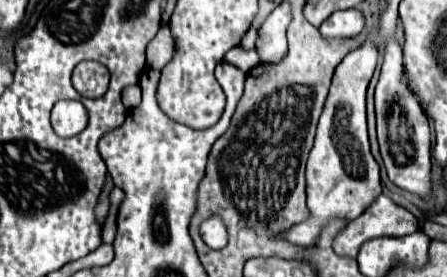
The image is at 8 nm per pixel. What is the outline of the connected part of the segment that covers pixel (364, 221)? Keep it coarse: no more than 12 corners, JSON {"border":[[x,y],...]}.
{"border":[[378,196],[334,240],[342,256],[356,256],[362,242],[408,236],[418,220]]}

